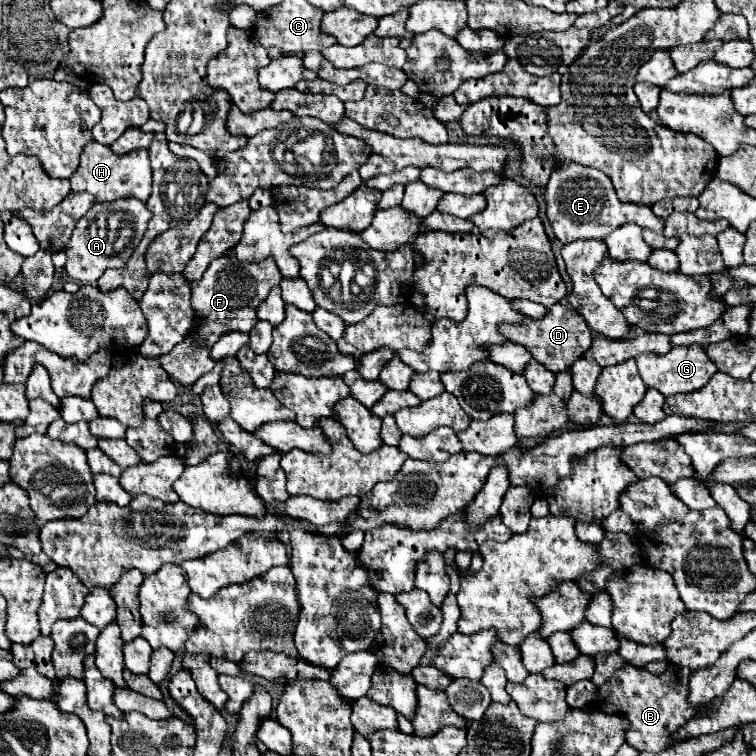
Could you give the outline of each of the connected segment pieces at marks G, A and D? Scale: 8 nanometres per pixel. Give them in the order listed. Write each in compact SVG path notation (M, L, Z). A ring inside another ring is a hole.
M676 346L676 348L672 348L664 356L640 354L636 358L636 364L638 364L640 376L646 382L646 386L662 392L664 396L674 396L674 394L680 394L680 392L686 394L686 392L700 390L702 386L708 384L708 380L716 372L714 362L706 356L706 352L704 352L702 346L688 346L688 348L686 346Z
M136 198L114 200L108 204L94 204L88 210L88 214L78 220L76 230L64 250L68 256L66 274L80 284L92 284L108 268L124 268L136 244L140 244L150 218L152 212L148 212L146 204Z
M554 304L548 308L546 316L540 320L524 320L524 324L500 324L500 334L504 334L510 342L516 342L536 358L538 364L542 364L550 372L560 372L560 370L570 370L570 366L584 356L584 352L592 344L592 332L586 326L584 318L562 304Z

